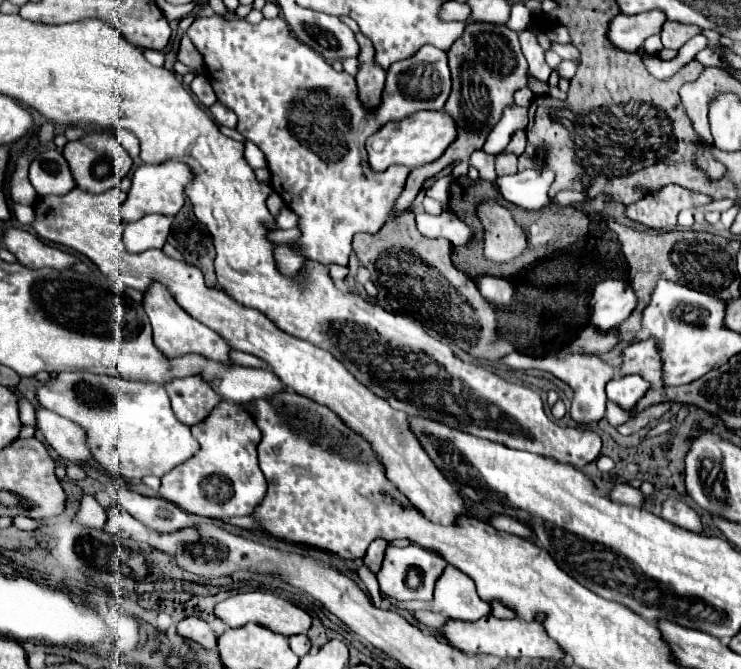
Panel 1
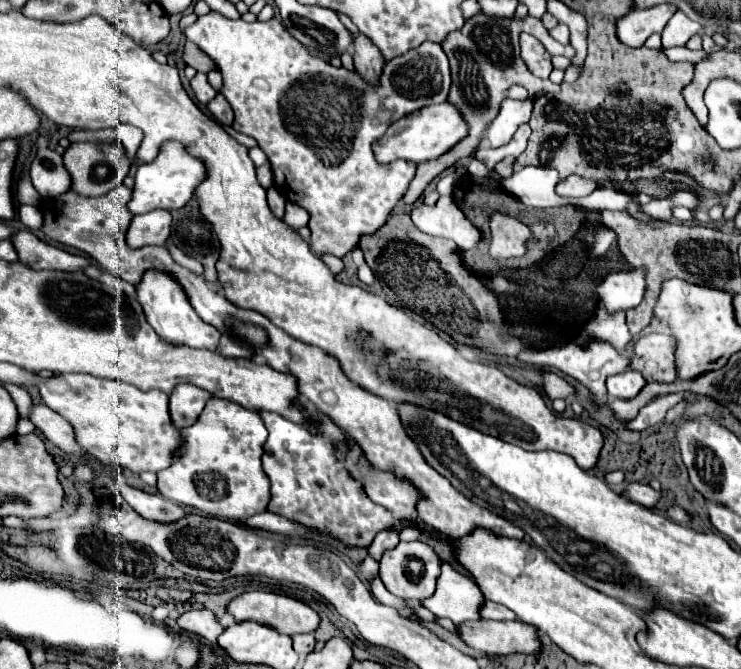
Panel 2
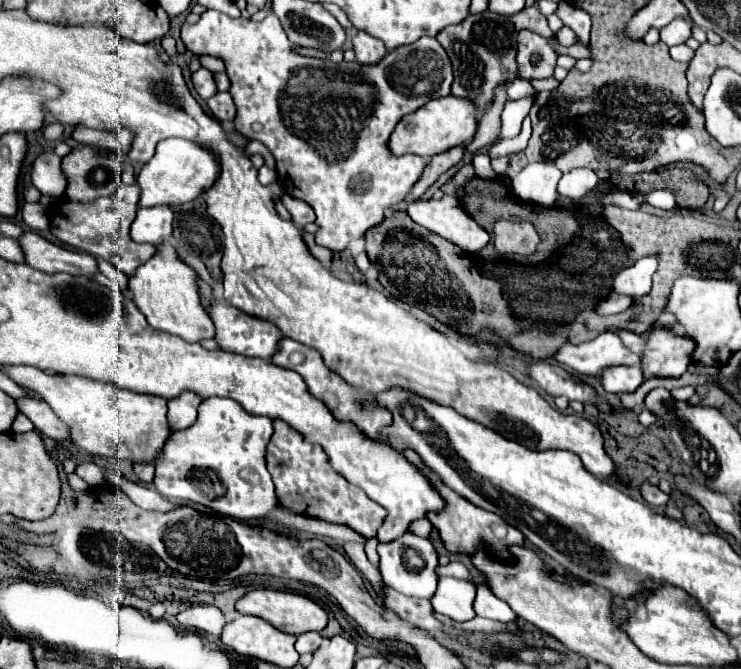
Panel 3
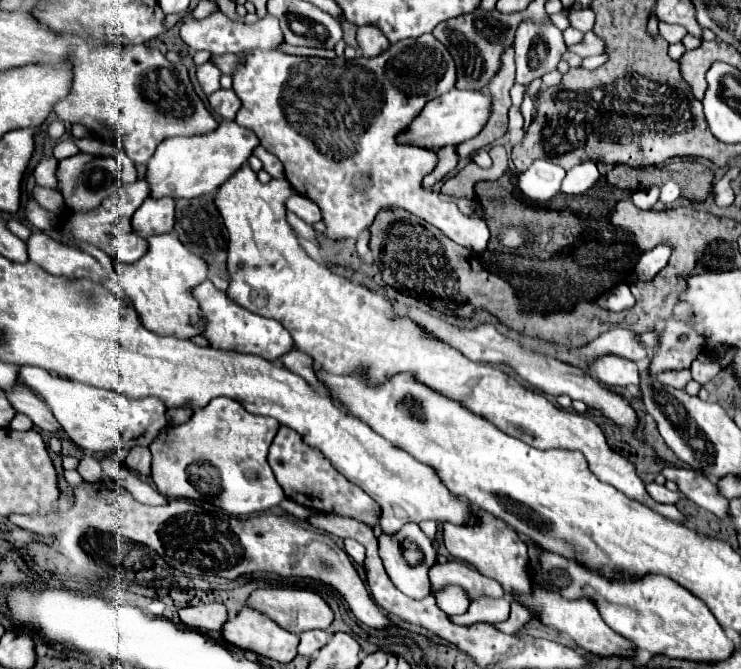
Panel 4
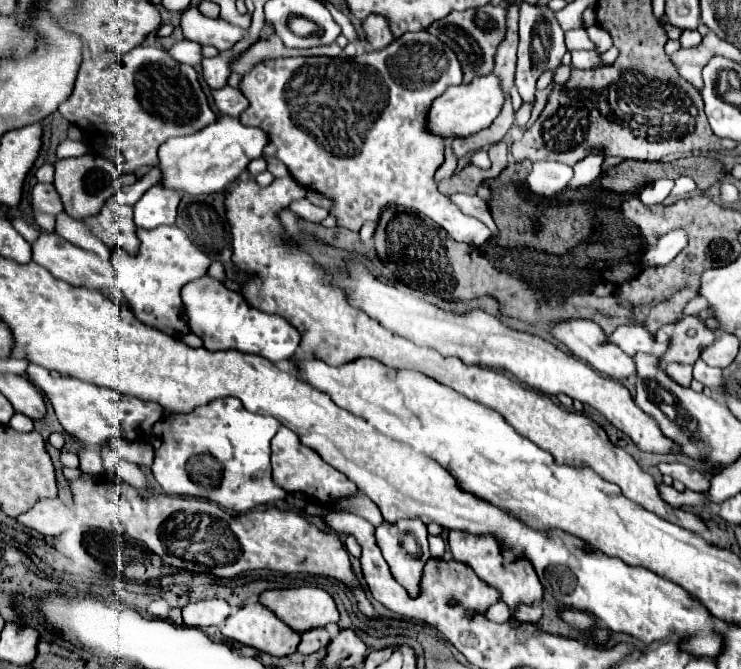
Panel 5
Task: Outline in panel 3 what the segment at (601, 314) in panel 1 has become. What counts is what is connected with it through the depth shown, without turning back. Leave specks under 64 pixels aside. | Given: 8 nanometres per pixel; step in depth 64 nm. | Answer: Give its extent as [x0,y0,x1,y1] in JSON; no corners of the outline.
[612,256,658,298]

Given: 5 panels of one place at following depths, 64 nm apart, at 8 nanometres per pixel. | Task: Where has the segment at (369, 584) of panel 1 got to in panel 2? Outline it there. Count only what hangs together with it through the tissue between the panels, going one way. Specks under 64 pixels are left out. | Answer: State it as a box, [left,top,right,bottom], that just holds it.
[361,553,379,582]

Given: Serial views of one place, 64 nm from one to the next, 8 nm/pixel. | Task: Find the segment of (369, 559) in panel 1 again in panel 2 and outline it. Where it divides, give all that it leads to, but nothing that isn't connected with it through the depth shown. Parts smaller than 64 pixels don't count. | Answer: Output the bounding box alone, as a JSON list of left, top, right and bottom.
[370,526,400,560]

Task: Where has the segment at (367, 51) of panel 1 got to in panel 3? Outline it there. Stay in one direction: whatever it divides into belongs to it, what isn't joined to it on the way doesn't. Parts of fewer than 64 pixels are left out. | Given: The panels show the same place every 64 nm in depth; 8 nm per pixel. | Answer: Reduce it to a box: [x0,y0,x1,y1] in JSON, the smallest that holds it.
[352,32,386,64]

